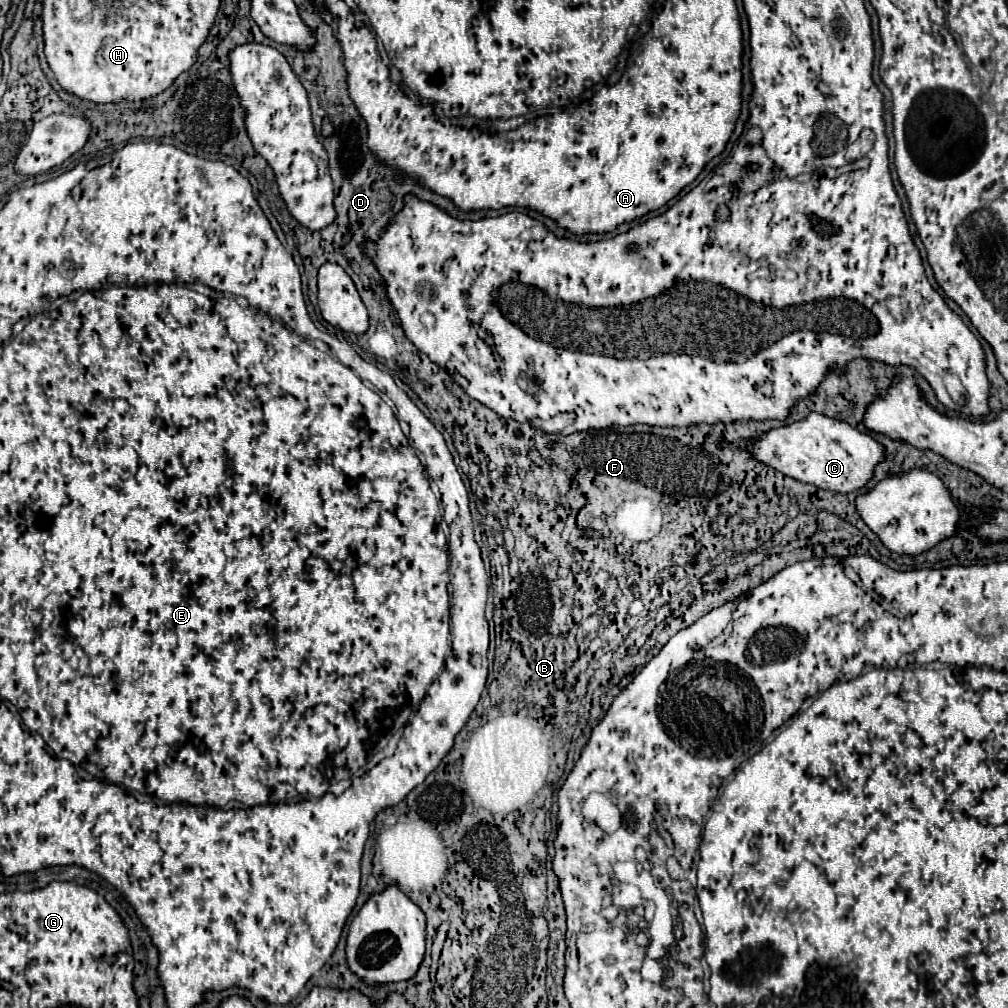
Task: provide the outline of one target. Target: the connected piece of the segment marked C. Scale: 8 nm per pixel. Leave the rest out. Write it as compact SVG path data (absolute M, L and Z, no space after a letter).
M812 412L806 420L770 430L760 440L752 442L748 450L756 460L762 460L794 480L838 494L850 494L866 486L874 476L874 468L886 458L886 448L870 434L818 412Z

